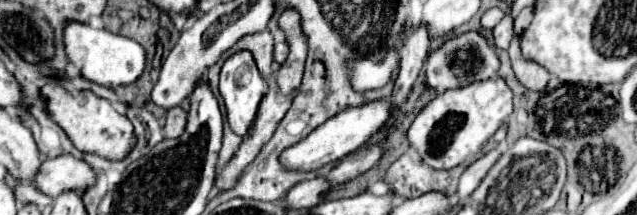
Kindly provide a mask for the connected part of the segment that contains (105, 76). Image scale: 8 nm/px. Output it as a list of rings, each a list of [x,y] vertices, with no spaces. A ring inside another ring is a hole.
[[[67,21],[63,27],[63,45],[69,63],[73,63],[87,81],[99,85],[129,85],[137,81],[145,69],[145,51],[139,43],[123,35],[115,35],[107,29],[93,29],[87,23]]]

